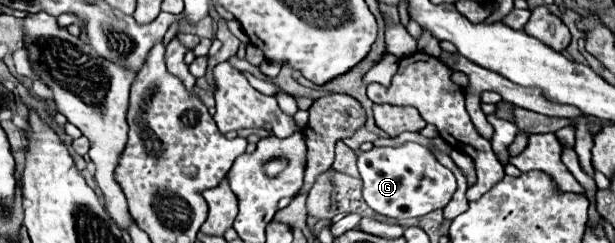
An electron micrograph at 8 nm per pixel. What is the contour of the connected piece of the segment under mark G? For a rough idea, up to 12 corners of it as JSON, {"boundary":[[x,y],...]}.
{"boundary":[[413,142],[361,152],[363,200],[387,218],[441,210],[453,172]]}

